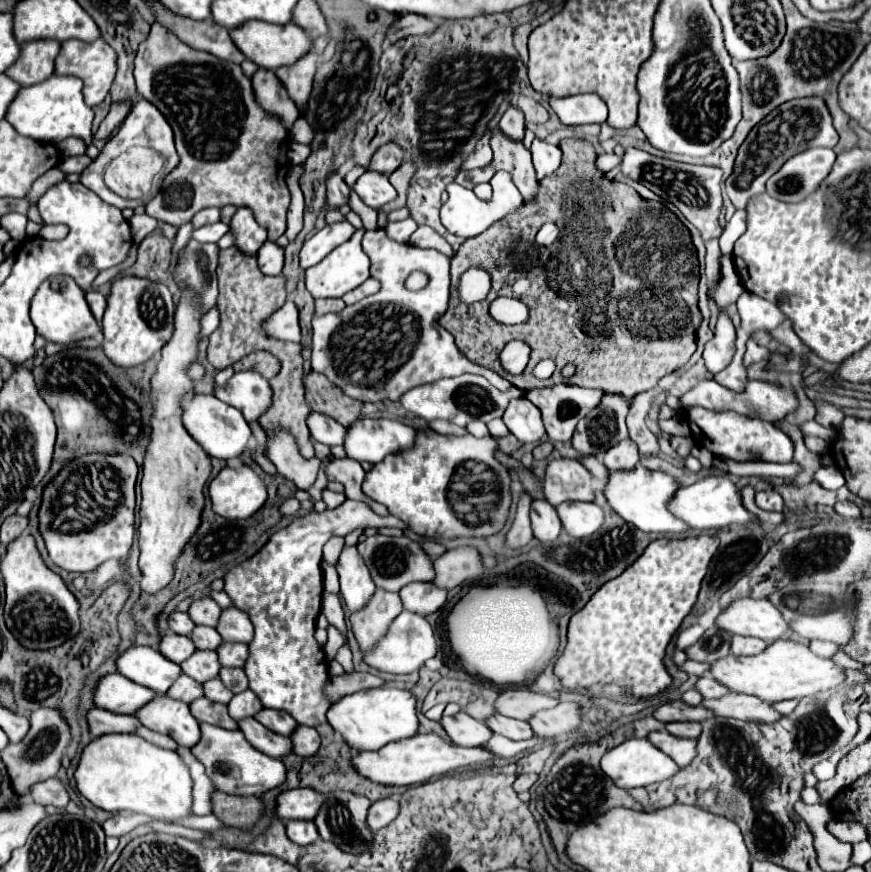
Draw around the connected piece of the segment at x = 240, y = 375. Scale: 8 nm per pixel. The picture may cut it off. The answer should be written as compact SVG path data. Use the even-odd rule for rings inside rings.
M237 372L225 386L215 386L215 396L243 412L245 420L257 420L271 404L271 388L257 372Z

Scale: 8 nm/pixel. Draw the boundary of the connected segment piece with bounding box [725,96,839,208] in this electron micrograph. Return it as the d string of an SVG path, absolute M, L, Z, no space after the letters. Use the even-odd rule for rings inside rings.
M809 96L809 98L789 100L777 106L771 114L767 114L757 126L753 126L753 130L739 148L731 176L725 180L725 192L735 208L745 208L753 196L765 192L767 178L775 174L791 156L811 146L833 148L837 142L839 142L839 134L833 128L831 114L823 98Z

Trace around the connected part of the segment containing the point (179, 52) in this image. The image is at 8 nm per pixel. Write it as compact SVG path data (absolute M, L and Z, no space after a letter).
M155 22L151 26L149 38L139 46L135 58L135 80L139 96L157 106L173 128L179 154L179 164L163 180L163 194L149 202L149 216L159 222L181 226L207 206L247 206L255 212L257 222L267 228L269 238L277 240L287 228L289 190L285 176L291 168L291 162L287 158L289 142L283 140L289 134L277 118L271 118L255 102L251 80L243 74L241 66L219 60L209 52L193 50L191 46L183 44L171 30L161 26L161 22Z

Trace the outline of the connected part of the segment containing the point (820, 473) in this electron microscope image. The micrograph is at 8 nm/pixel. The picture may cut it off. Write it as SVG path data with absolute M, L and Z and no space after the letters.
M835 466L815 470L815 472L813 472L813 480L815 480L817 484L821 484L823 488L827 488L827 490L837 490L837 488L841 488L841 486L845 484L843 474L841 474Z

